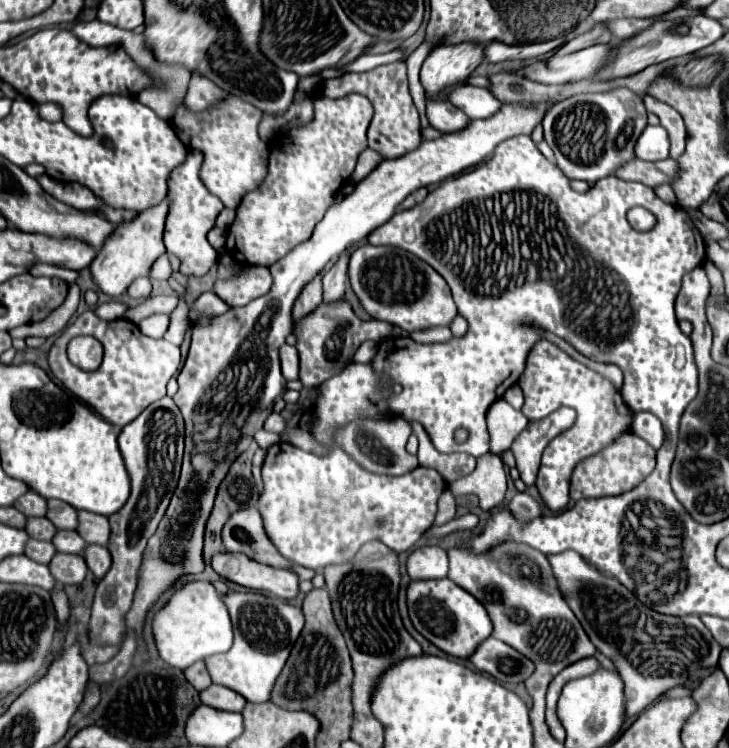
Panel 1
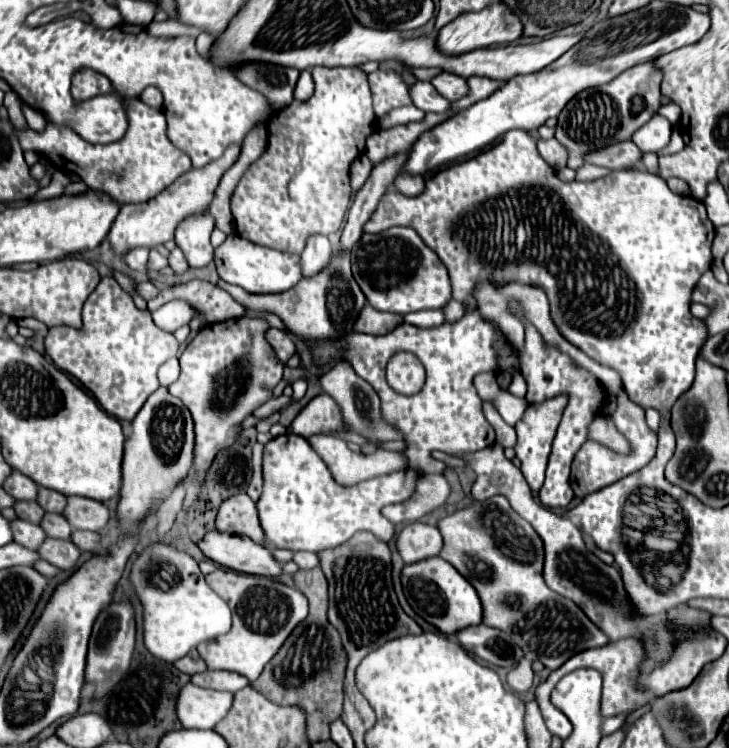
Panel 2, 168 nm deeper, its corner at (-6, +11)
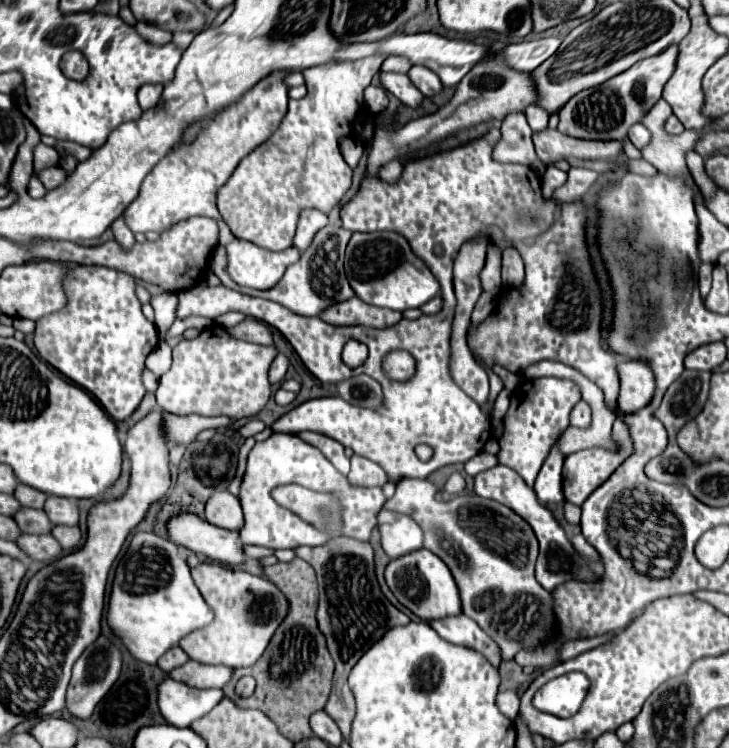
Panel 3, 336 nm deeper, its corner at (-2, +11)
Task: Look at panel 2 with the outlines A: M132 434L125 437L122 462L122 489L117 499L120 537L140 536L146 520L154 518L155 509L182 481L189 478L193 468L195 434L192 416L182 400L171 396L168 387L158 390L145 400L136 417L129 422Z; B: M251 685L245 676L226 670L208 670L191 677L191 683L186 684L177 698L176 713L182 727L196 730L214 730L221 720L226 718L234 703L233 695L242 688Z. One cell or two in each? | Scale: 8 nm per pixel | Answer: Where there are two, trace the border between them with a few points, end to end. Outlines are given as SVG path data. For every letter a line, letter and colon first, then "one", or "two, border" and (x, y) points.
A: one
B: two, border (191, 683), (203, 688), (225, 690), (232, 695)

